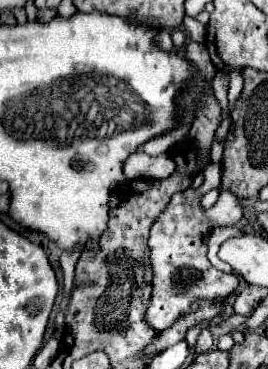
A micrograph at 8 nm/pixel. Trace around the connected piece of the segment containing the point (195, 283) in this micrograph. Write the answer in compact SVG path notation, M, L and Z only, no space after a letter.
M210 162L204 168L204 184L200 188L188 188L184 192L176 192L166 206L166 210L158 216L158 220L152 224L150 230L150 260L154 268L154 280L152 280L152 298L150 306L146 310L146 320L158 330L166 330L176 322L176 318L182 318L184 314L196 310L198 300L208 300L212 304L222 304L234 290L238 288L238 276L216 270L210 260L206 258L206 242L208 242L214 226L234 226L242 220L244 208L240 204L240 198L232 194L230 190L222 190L218 202L210 212L200 208L200 198L204 192L220 186L220 166Z

